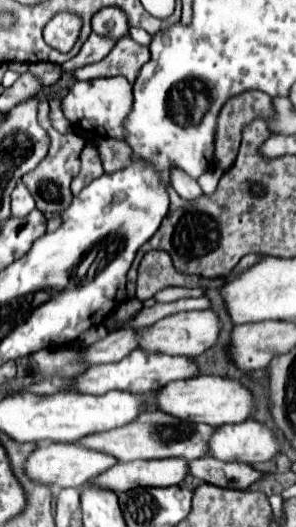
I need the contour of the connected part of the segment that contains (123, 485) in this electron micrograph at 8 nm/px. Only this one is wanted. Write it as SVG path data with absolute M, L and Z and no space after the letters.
M163 459L163 461L119 461L93 479L95 485L111 489L115 493L129 491L133 487L171 487L179 485L187 477L185 459Z

